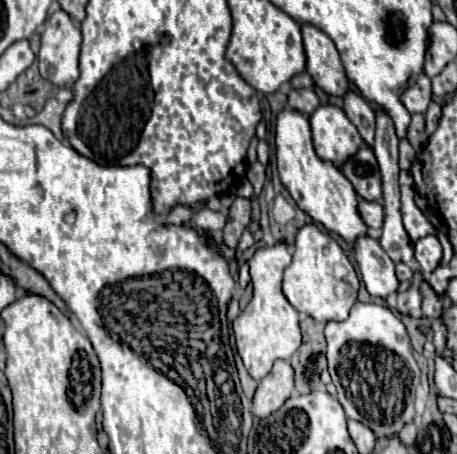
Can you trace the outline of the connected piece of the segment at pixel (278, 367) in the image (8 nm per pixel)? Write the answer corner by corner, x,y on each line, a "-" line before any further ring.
278,360
272,372
260,380
258,390
252,400
252,412
258,418
268,418
272,412
280,410
282,404
294,392
294,368
290,362

